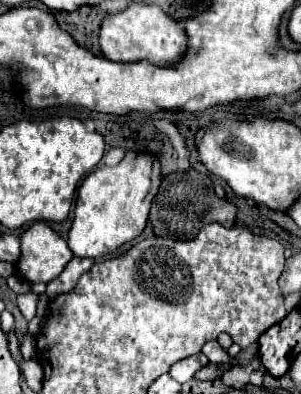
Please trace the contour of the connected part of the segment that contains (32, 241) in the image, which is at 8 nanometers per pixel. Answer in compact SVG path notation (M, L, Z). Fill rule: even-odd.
M42 221L26 229L20 241L22 255L18 259L18 271L28 283L50 283L72 259L66 241Z

